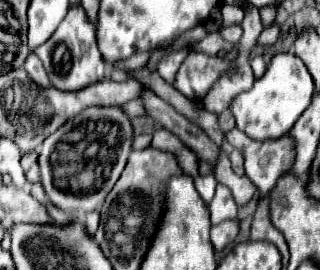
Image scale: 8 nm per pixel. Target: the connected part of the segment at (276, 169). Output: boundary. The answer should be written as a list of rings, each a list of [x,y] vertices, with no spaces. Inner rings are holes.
[[[238,128],[226,132],[226,140],[244,152],[246,176],[258,186],[258,200],[266,198],[276,180],[286,174],[296,160],[296,146],[290,134],[278,140],[248,140]]]

